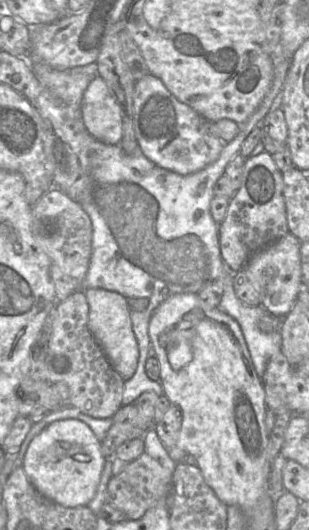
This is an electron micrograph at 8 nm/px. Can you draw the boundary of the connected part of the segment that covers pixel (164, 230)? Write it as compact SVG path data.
M269 89L255 112L244 124L240 124L237 136L224 143L217 159L190 175L180 175L158 167L143 154L139 145L132 153L125 153L119 144L93 141L92 191L88 199L79 203L92 224L91 258L80 290L102 288L115 291L127 299L148 300L144 310L130 310L139 359L134 375L124 383L123 405L133 403L146 391L153 391L158 396L164 394L161 382L151 380L145 372L147 358L155 355L148 326L153 310L174 294L195 293L214 280L222 280L224 292L217 308L237 321L244 339L248 344L256 346L256 349L261 351L263 345L277 345L279 332L265 333L258 328L258 320L266 309L262 305L246 305L235 295L233 273L221 258L219 223L210 213L210 202L215 196L214 185L224 175L227 164L240 154L243 141L262 124L278 96L282 96L282 90L275 95Z

